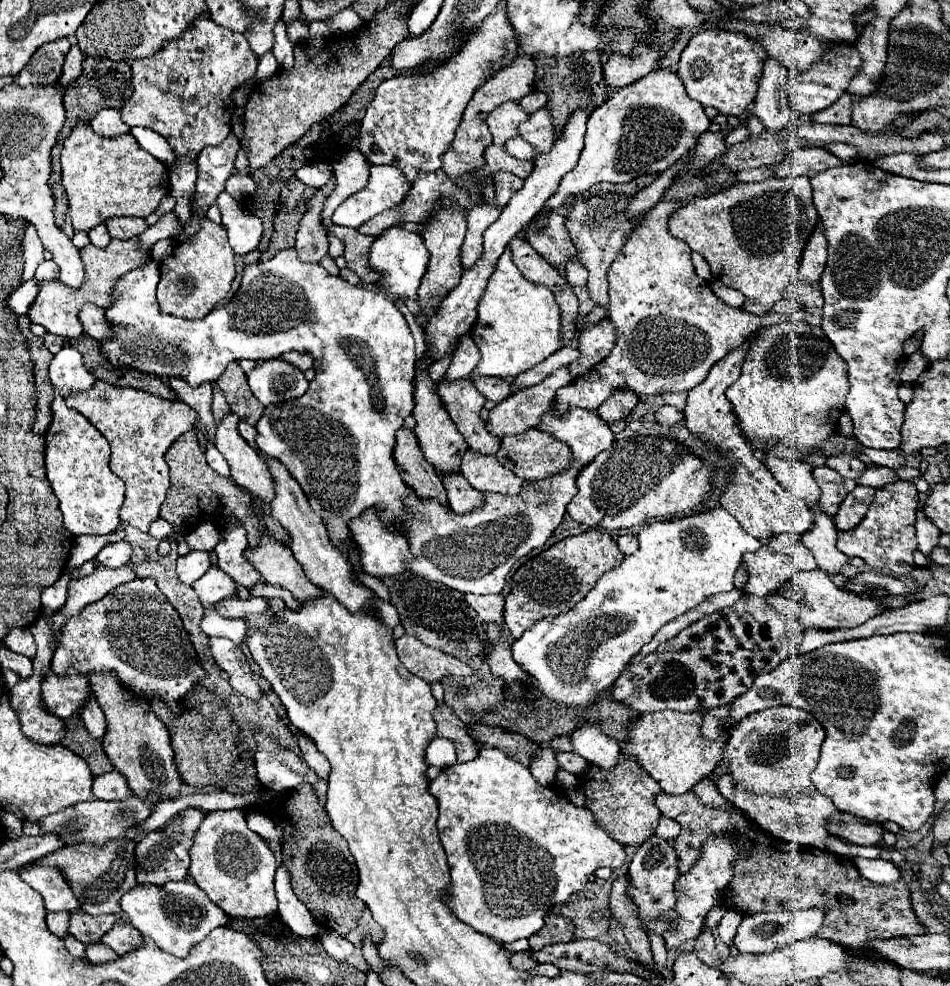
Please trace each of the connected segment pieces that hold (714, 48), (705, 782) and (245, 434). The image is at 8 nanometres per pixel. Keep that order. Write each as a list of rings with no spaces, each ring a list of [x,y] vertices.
[[[713,29],[697,33],[683,49],[679,75],[691,99],[699,101],[701,105],[713,105],[719,113],[739,117],[757,95],[757,85],[763,75],[763,61],[767,57],[761,43],[747,39],[745,33]]]
[[[701,779],[693,791],[699,795],[699,799],[705,803],[705,805],[711,805],[711,807],[721,807],[721,809],[729,809],[731,803],[719,793],[717,789],[717,783],[713,785],[713,781],[709,783],[709,779]]]
[[[239,421],[239,425],[237,425],[237,429],[239,429],[239,435],[251,445],[251,447],[255,447],[257,449],[257,443],[255,443],[255,437],[257,437],[257,429],[253,427],[253,425],[249,425],[249,423],[245,423],[245,421]]]

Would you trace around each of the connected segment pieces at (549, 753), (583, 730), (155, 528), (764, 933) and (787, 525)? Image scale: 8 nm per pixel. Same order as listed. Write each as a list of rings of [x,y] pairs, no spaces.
[[[541,747],[539,753],[535,753],[535,757],[531,759],[529,771],[535,779],[539,779],[543,785],[551,785],[555,781],[555,773],[559,769],[559,763],[555,759],[555,751],[549,747]]]
[[[581,725],[577,731],[571,733],[571,739],[575,753],[585,757],[591,765],[599,769],[611,769],[619,763],[619,741],[601,735],[601,729],[597,725]]]
[[[157,519],[157,521],[151,525],[149,535],[157,537],[157,539],[163,539],[163,537],[167,537],[171,531],[173,531],[173,525],[171,525],[171,523],[167,523],[165,519]]]
[[[807,909],[807,911],[783,911],[783,913],[757,913],[757,915],[747,915],[743,917],[741,925],[737,927],[737,933],[733,937],[733,945],[739,953],[747,955],[759,955],[759,953],[769,953],[775,949],[781,949],[793,941],[799,939],[809,939],[815,937],[815,933],[823,925],[825,911],[823,909]]]
[[[753,335],[749,339],[745,339],[745,343],[741,343],[741,347],[733,349],[725,359],[717,361],[711,367],[705,381],[701,381],[697,387],[693,387],[689,391],[687,407],[683,411],[685,425],[689,427],[691,435],[695,435],[705,447],[715,449],[729,463],[731,479],[729,479],[729,483],[725,483],[725,487],[719,495],[719,503],[741,523],[741,527],[749,535],[753,535],[757,539],[767,539],[767,537],[773,537],[779,533],[803,535],[805,531],[809,531],[809,527],[815,521],[813,511],[803,501],[793,499],[793,495],[789,491],[785,491],[773,479],[773,475],[767,471],[767,467],[763,467],[763,463],[755,457],[755,453],[743,439],[741,429],[737,427],[737,417],[731,411],[731,403],[725,397],[727,387],[733,385],[741,375],[741,365],[743,365],[743,359],[747,357],[751,343],[753,343]]]

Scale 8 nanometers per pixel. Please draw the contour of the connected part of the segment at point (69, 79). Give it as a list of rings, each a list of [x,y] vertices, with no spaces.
[[[73,43],[71,49],[69,49],[69,53],[67,53],[67,57],[65,57],[62,74],[59,78],[59,84],[64,90],[72,86],[77,80],[77,77],[81,75],[82,61],[83,53],[81,53],[81,49],[77,47],[77,43]]]

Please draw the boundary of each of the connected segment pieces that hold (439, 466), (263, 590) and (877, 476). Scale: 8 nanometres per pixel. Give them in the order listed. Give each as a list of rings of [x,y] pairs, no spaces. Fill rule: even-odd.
[[[425,357],[423,359],[423,371],[417,375],[417,383],[415,383],[415,409],[413,409],[413,417],[417,421],[417,439],[421,445],[421,451],[425,455],[425,459],[441,473],[441,475],[453,475],[453,473],[461,473],[461,459],[467,451],[467,443],[461,437],[461,433],[457,431],[455,423],[449,419],[445,407],[441,405],[441,399],[435,391],[435,383],[429,379],[427,375],[427,365],[431,365],[431,361]]]
[[[257,584],[255,585],[255,587],[253,587],[253,589],[250,589],[248,592],[251,595],[249,596],[249,599],[255,598],[255,597],[266,597],[269,599],[281,598],[283,599],[283,601],[285,602],[286,606],[289,609],[295,608],[295,610],[298,610],[301,606],[299,601],[294,599],[290,591],[278,586],[275,587],[269,584],[263,584],[263,585]]]
[[[873,465],[873,467],[867,467],[863,475],[855,481],[859,485],[875,487],[875,489],[877,489],[877,487],[883,487],[883,485],[887,485],[887,483],[897,481],[897,475],[895,475],[895,471],[889,469],[889,467],[877,467],[877,465]]]

